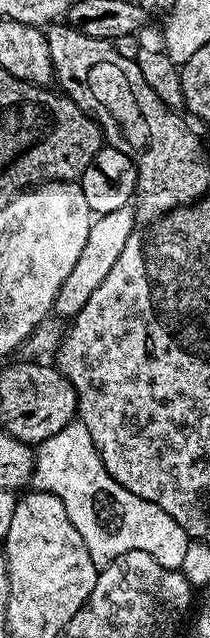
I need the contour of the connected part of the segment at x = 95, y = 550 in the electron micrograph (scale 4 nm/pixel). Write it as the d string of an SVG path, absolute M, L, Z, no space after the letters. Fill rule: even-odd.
M76 419L57 435L45 439L35 449L35 470L31 485L40 493L52 493L65 503L73 527L77 527L96 567L111 564L129 551L145 551L166 569L182 570L189 544L187 532L161 507L133 495L105 471L101 455L83 426Z

